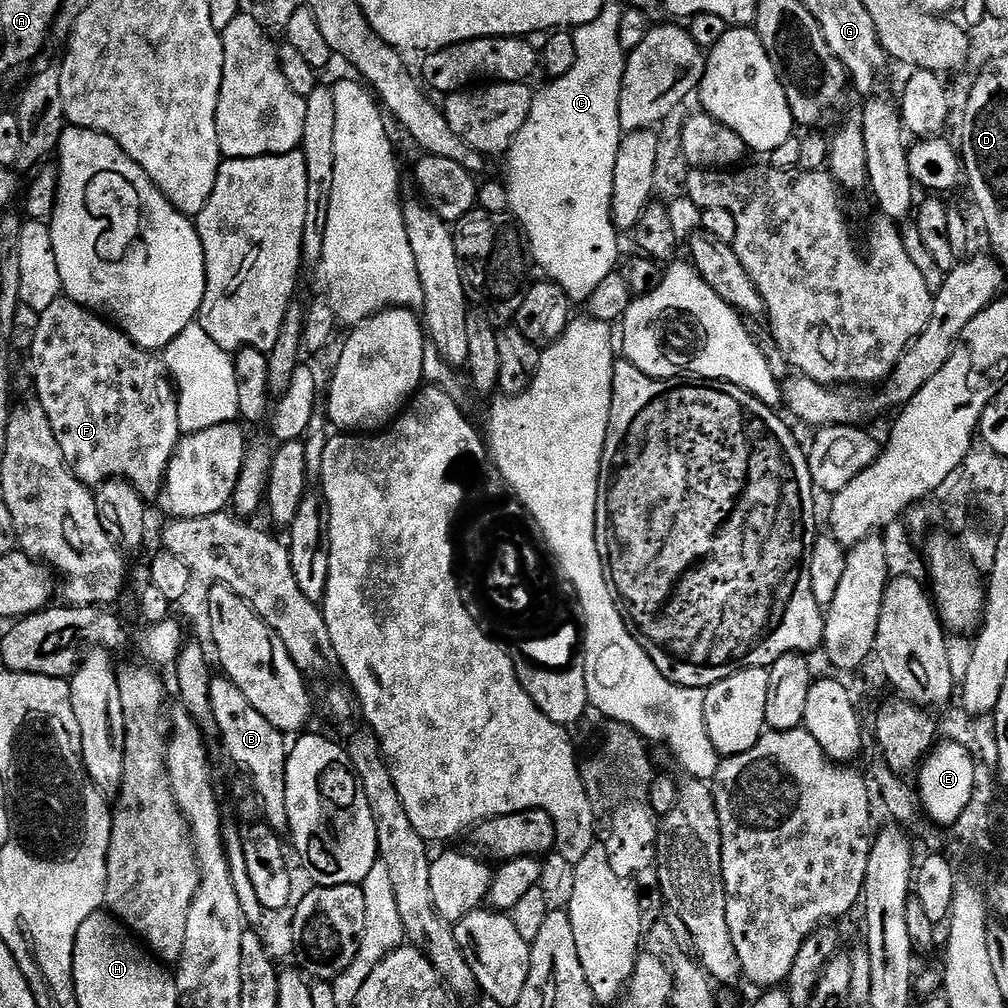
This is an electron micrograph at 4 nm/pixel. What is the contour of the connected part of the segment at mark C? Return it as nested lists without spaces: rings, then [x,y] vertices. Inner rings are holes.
[[[612,2],[605,3],[604,9],[600,11],[600,16],[594,22],[583,24],[581,28],[572,32],[574,38],[574,66],[566,74],[555,77],[545,86],[541,92],[537,91],[532,98],[530,114],[522,126],[522,130],[512,139],[512,145],[508,147],[506,159],[508,159],[508,180],[506,187],[508,189],[508,207],[511,215],[515,216],[516,223],[520,225],[525,237],[526,248],[530,253],[531,259],[545,272],[547,279],[553,284],[557,284],[561,290],[567,294],[569,301],[580,302],[587,301],[590,294],[594,294],[594,289],[602,283],[602,278],[606,278],[613,272],[612,255],[616,252],[616,235],[618,229],[612,221],[612,195],[614,194],[614,166],[616,165],[616,155],[620,149],[622,133],[620,131],[620,119],[618,118],[618,98],[622,90],[622,78],[624,77],[624,61],[626,51],[619,42],[619,26],[625,9]]]

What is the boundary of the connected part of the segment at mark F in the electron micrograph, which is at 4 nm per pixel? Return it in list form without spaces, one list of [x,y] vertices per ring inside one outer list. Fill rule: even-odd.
[[[67,298],[46,306],[37,320],[40,321],[32,336],[32,372],[36,375],[34,396],[42,410],[46,410],[46,418],[50,418],[65,462],[83,484],[95,486],[103,480],[128,480],[145,501],[155,501],[164,487],[168,463],[182,435],[176,389],[163,359],[146,348],[139,348],[105,317]]]

